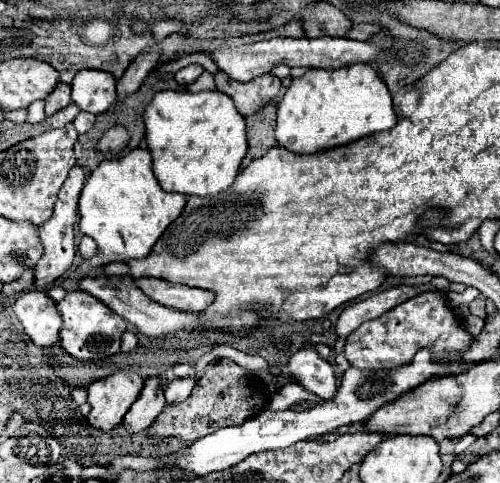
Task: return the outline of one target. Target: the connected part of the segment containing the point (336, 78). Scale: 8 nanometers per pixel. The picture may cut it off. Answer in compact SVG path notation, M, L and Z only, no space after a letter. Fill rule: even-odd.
M353 64L343 66L341 70L307 70L301 78L295 78L291 86L287 88L285 96L281 98L277 106L277 128L275 128L275 140L279 146L295 152L295 154L315 154L329 148L337 148L343 144L349 144L357 138L389 130L397 124L397 116L393 112L391 94L387 90L387 84L383 78L371 68L369 64Z

